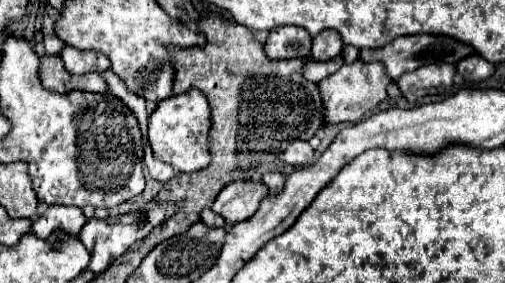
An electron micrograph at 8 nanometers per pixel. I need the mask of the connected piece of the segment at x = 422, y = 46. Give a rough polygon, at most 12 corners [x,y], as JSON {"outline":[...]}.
{"outline":[[402,36],[362,48],[396,82],[426,64],[456,64],[472,48],[448,36]]}

